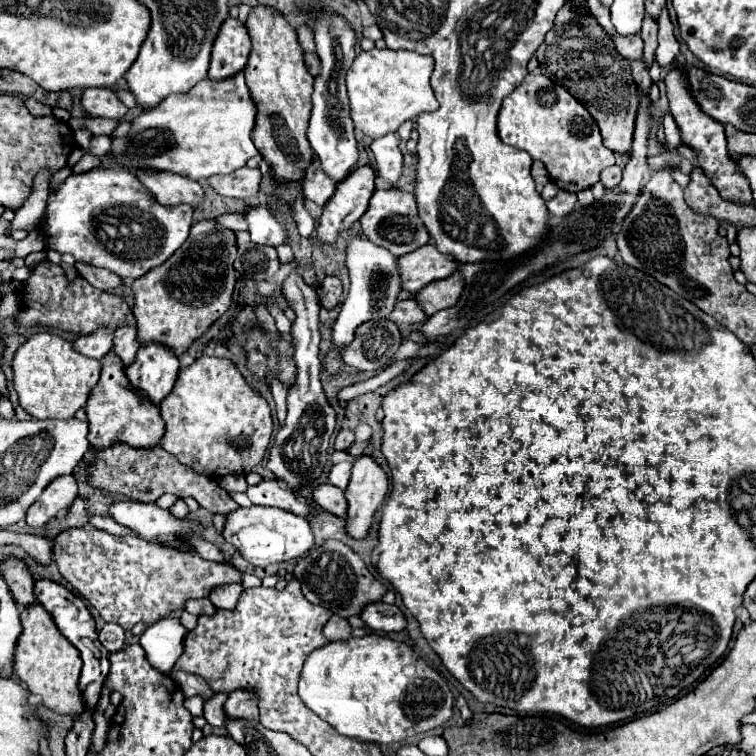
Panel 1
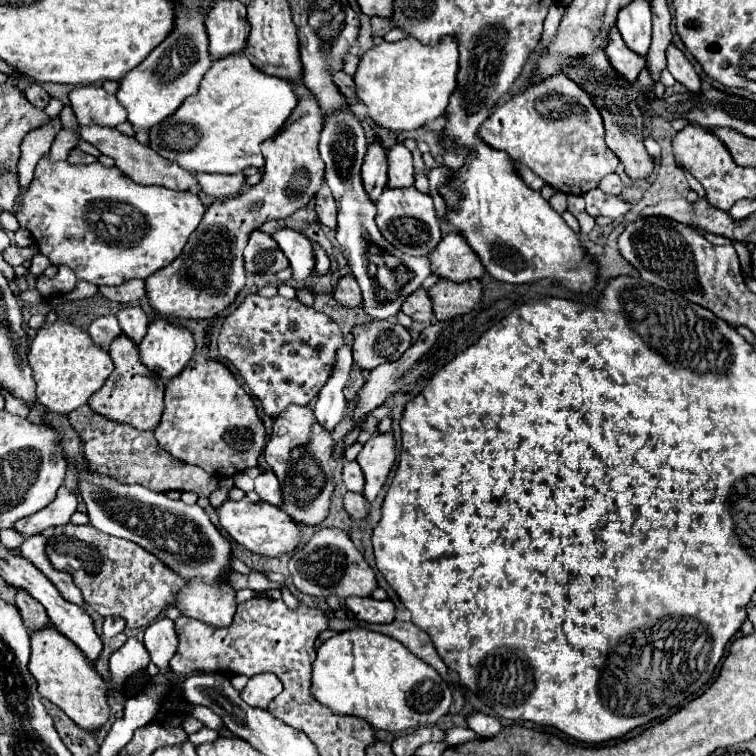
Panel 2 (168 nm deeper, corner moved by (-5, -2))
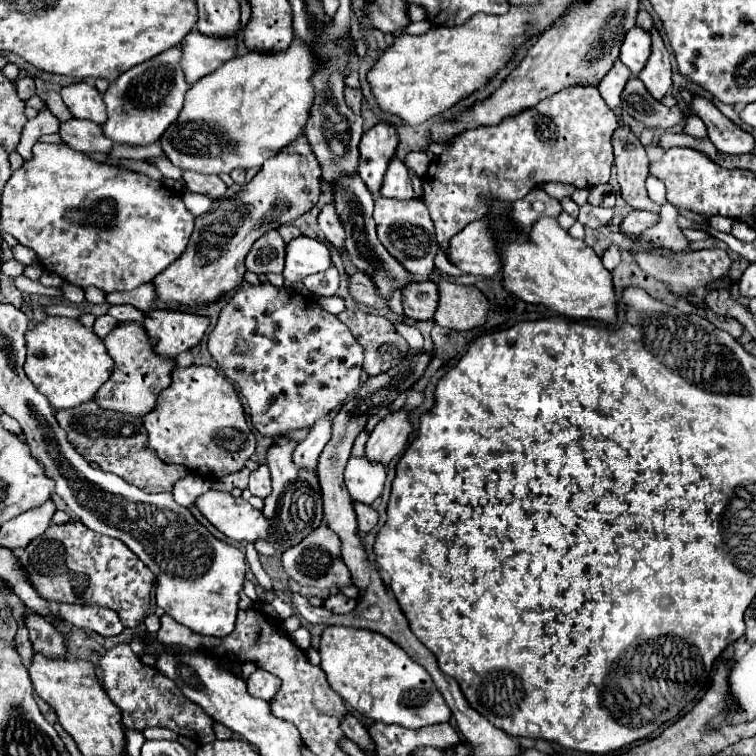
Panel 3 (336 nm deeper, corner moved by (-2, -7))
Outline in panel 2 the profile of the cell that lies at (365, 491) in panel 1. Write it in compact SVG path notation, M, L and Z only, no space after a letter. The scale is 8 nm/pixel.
M392 432L376 434L364 444L356 462L360 464L366 478L364 496L368 502L372 502L378 496L380 488L388 478L390 468L394 466L394 460L396 460L396 440Z

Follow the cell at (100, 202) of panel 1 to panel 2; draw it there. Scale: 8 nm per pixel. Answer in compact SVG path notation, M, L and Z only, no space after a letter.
M48 154L40 158L28 190L20 192L14 204L14 216L20 228L26 228L32 234L40 254L50 258L54 266L64 264L72 268L78 280L86 280L96 286L120 286L132 278L148 278L156 270L174 262L186 246L188 236L200 224L204 212L206 208L196 194L164 186L142 186L124 176L116 166L106 168L100 162L54 162Z

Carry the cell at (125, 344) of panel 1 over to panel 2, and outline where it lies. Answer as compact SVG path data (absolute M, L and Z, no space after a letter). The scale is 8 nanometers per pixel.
M140 306L122 308L116 316L118 316L122 332L128 334L134 342L140 342L146 336L146 328L150 324L150 318L148 318L148 314Z

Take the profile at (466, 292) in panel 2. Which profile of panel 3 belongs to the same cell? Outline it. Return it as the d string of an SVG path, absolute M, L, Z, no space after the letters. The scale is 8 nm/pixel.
M439 283L439 307L435 311L435 323L455 331L467 331L485 323L489 311L487 297L473 285L457 285L457 283Z

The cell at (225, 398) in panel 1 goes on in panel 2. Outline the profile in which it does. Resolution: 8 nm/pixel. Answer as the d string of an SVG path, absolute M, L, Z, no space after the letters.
M218 360L192 362L180 376L166 384L164 414L154 436L174 458L204 468L214 478L234 476L258 464L266 442L266 430L256 414L252 398L244 392L232 372Z

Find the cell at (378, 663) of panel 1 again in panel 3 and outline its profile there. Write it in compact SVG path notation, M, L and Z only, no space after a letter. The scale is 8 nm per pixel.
M331 625L323 631L319 653L327 683L343 701L355 709L361 693L369 693L373 697L369 713L371 721L383 721L387 725L395 723L405 729L449 721L451 711L443 695L435 689L429 673L381 633Z

